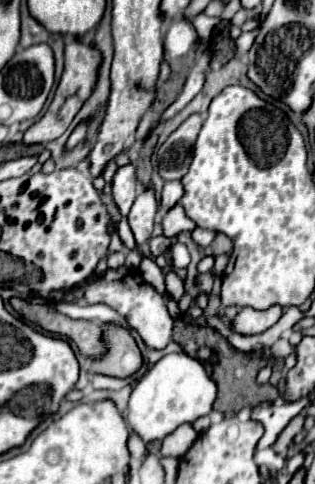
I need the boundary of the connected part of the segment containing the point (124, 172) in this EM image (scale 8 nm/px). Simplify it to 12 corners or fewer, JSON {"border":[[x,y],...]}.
{"border":[[118,169],[112,195],[122,217],[136,199],[136,169]]}

